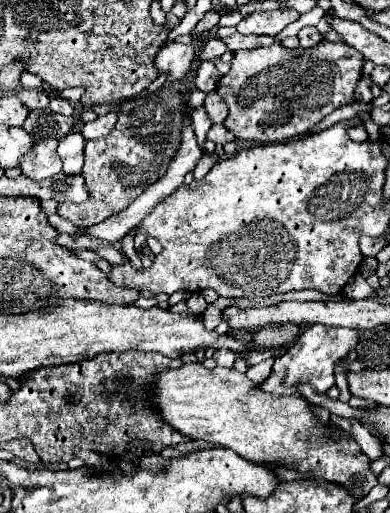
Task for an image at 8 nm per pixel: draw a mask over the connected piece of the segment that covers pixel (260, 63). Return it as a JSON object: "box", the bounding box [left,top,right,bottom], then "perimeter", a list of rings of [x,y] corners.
{"box":[218,41,364,143],"perimeter":[[[322,41],[310,49],[286,49],[284,45],[268,45],[252,51],[236,51],[232,69],[218,81],[218,95],[226,101],[230,113],[224,125],[240,139],[254,143],[282,143],[304,135],[312,125],[322,121],[334,109],[356,101],[356,85],[362,77],[364,57],[342,41]]]}

